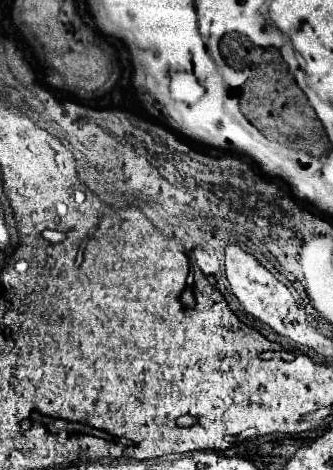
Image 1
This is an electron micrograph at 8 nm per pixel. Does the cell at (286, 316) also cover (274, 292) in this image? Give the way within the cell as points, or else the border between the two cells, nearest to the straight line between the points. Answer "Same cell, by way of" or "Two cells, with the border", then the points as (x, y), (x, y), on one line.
Same cell, by way of (285, 316)

